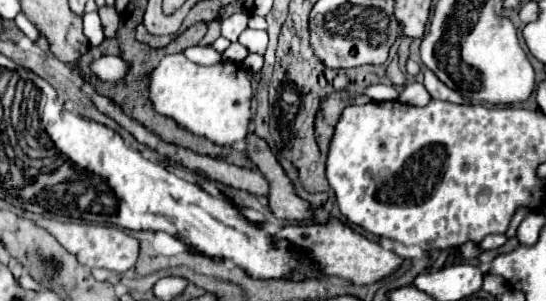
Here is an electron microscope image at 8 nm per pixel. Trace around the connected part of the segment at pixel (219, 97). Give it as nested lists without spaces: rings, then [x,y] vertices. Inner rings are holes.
[[[183,53],[165,55],[151,73],[151,101],[157,113],[173,117],[187,131],[207,137],[217,145],[243,141],[251,127],[251,79],[241,63],[219,61],[215,65],[197,65]]]

